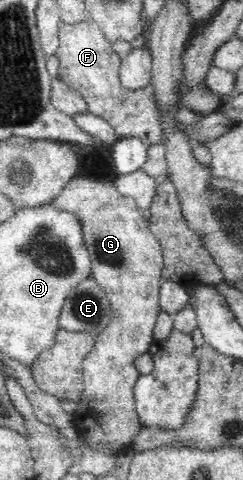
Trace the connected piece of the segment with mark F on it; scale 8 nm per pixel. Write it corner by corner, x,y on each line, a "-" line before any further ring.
86,18
76,24
59,24
60,42
55,55
59,58
58,77
70,88
77,90
87,103
88,112
102,118
114,128
115,134
128,138
140,138
145,146
164,143
161,112
148,89
130,90
122,86
119,76
121,58
114,52
112,43
106,40
102,29

